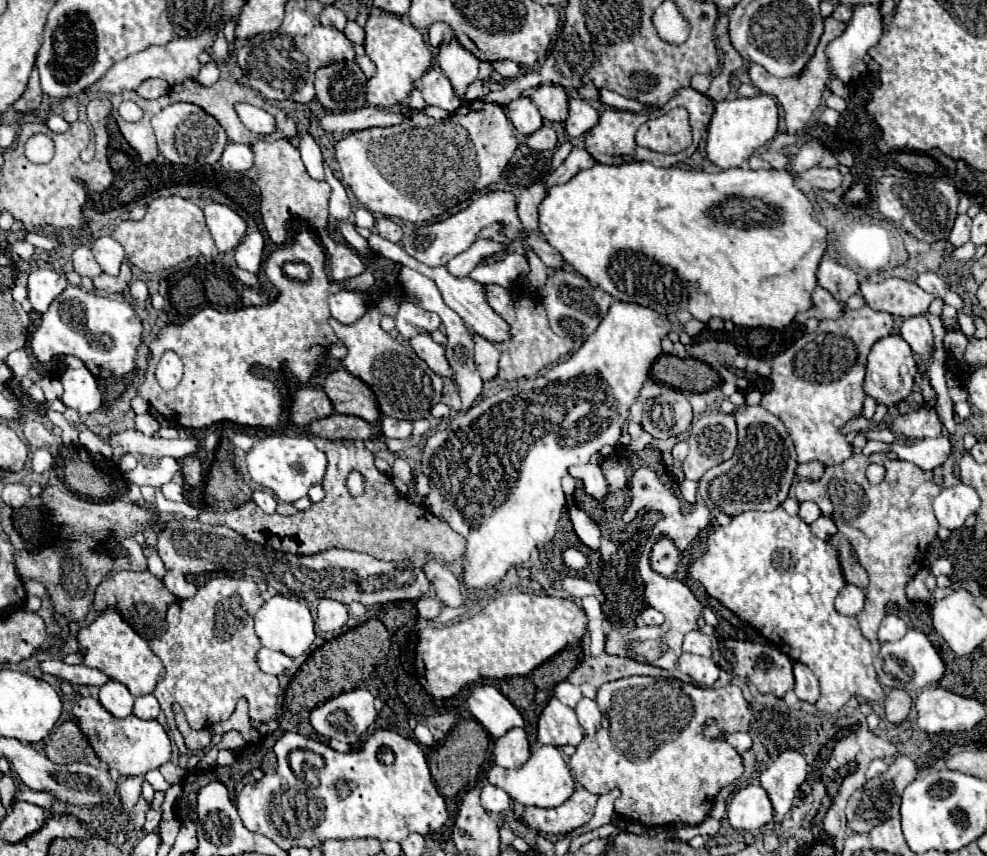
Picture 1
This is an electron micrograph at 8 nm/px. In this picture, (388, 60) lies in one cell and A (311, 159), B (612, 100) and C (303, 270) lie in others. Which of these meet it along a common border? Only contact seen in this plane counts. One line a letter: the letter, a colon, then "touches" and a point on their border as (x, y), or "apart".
A: apart
B: apart
C: apart

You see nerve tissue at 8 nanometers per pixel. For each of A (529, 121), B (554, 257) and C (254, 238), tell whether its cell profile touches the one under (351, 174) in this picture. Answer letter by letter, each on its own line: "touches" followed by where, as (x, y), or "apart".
A: touches (509, 118)
B: touches (427, 222)
C: apart

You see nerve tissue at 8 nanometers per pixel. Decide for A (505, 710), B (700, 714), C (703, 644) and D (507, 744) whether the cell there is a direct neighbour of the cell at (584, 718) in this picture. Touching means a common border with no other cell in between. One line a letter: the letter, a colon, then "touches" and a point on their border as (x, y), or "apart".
A: apart
B: touches (600, 721)
C: apart
D: apart

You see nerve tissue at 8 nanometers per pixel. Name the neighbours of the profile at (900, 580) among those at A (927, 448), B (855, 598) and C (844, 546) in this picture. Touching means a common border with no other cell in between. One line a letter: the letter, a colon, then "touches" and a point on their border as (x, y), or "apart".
A: touches (911, 463)
B: touches (864, 602)
C: touches (853, 550)

